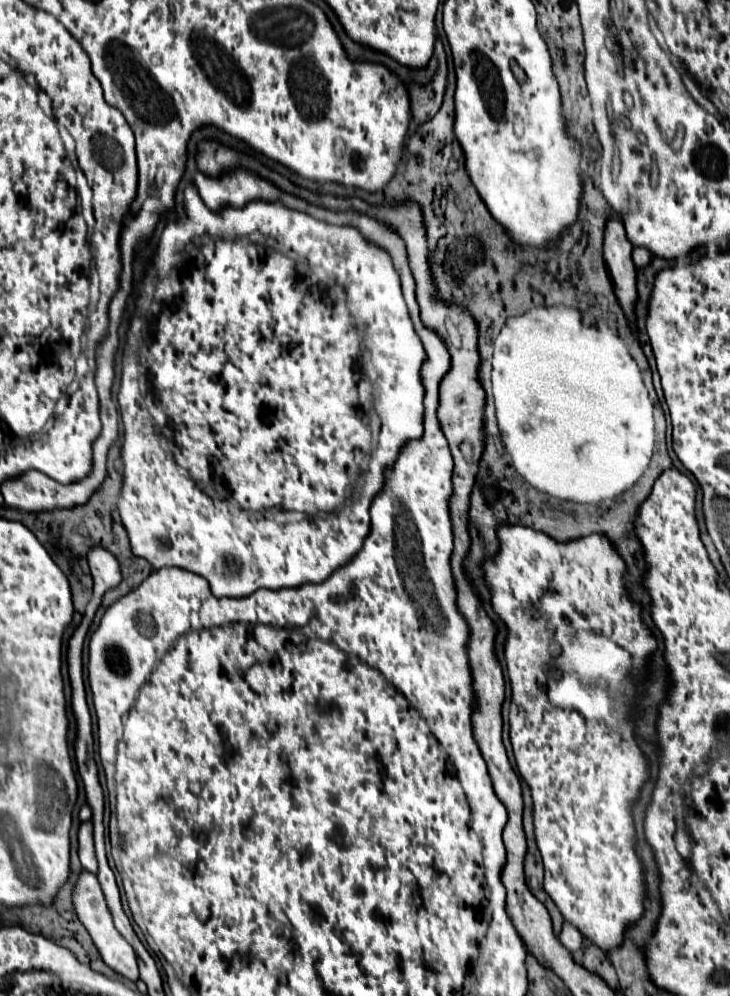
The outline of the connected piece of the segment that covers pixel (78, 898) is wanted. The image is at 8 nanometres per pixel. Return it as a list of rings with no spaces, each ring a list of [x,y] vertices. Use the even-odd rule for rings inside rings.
[[[82,872],[80,874],[80,880],[76,884],[76,890],[74,890],[74,908],[76,908],[76,914],[80,918],[80,922],[86,926],[86,930],[90,932],[102,960],[114,968],[116,972],[120,972],[122,976],[130,978],[130,980],[138,980],[138,962],[136,962],[136,954],[134,950],[130,948],[130,944],[126,944],[126,940],[118,934],[118,930],[114,928],[112,924],[112,916],[106,908],[106,900],[104,900],[104,894],[102,894],[102,888],[98,884],[98,878],[96,874],[90,874],[90,872]]]

